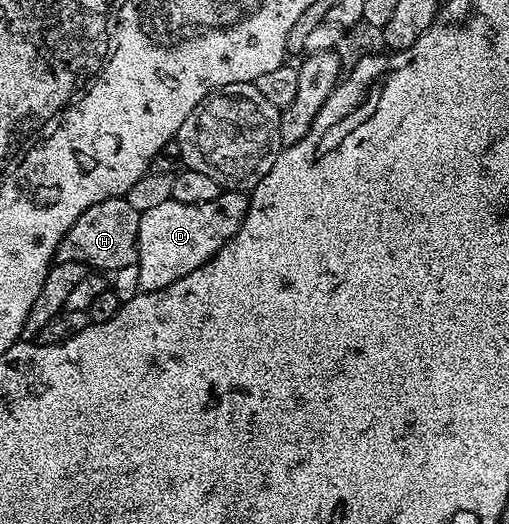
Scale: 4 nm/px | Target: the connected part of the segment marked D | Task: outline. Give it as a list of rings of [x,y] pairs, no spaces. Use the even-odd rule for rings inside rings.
[[[222,189],[215,200],[207,200],[207,204],[183,204],[176,202],[173,197],[169,198],[163,204],[155,208],[147,208],[140,211],[141,219],[139,220],[139,240],[137,241],[137,261],[139,268],[139,284],[141,290],[162,290],[175,280],[195,272],[207,260],[211,260],[239,232],[243,220],[247,216],[249,207],[249,194],[243,190]]]

